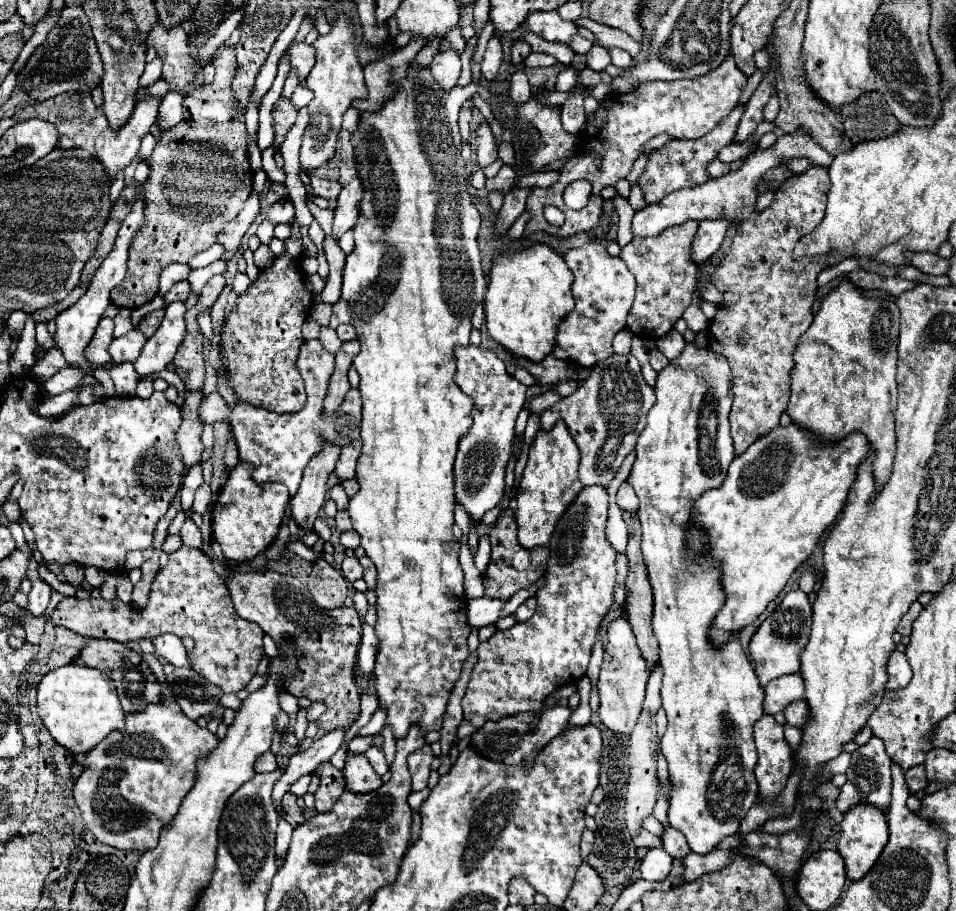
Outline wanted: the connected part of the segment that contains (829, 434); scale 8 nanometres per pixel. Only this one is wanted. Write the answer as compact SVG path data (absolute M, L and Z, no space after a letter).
M842 278L840 284L824 296L820 310L814 316L812 326L800 338L794 350L794 368L790 372L790 418L808 428L820 440L838 440L850 432L864 432L870 448L876 448L874 476L878 484L884 484L892 470L896 454L896 428L894 412L898 404L896 388L896 342L898 342L900 310L896 298L870 298L852 280Z

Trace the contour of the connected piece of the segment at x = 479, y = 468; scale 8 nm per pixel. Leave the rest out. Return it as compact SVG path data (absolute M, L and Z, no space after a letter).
M480 346L456 348L456 384L474 400L472 416L474 424L470 432L460 440L458 456L454 464L456 476L456 500L464 504L466 512L480 520L490 508L494 508L504 494L504 470L510 460L510 444L514 440L514 422L524 406L528 386L514 378L508 378L504 362L490 350Z

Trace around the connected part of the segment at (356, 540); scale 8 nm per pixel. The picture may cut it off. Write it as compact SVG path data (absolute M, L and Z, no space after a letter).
M348 530L348 532L342 532L342 538L340 538L340 544L344 548L352 548L356 550L360 546L360 534L356 530Z

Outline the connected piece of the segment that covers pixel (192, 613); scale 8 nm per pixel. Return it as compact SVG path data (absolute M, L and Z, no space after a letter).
M182 546L168 556L168 564L160 568L152 582L144 612L132 612L132 604L124 604L118 598L108 602L104 598L80 600L68 596L54 608L50 620L52 624L64 626L84 638L110 638L118 642L142 638L152 640L164 632L180 638L190 636L196 642L190 652L192 670L222 688L224 694L238 692L250 682L264 652L262 628L236 614L226 584L212 568L212 560L202 550L188 546Z

